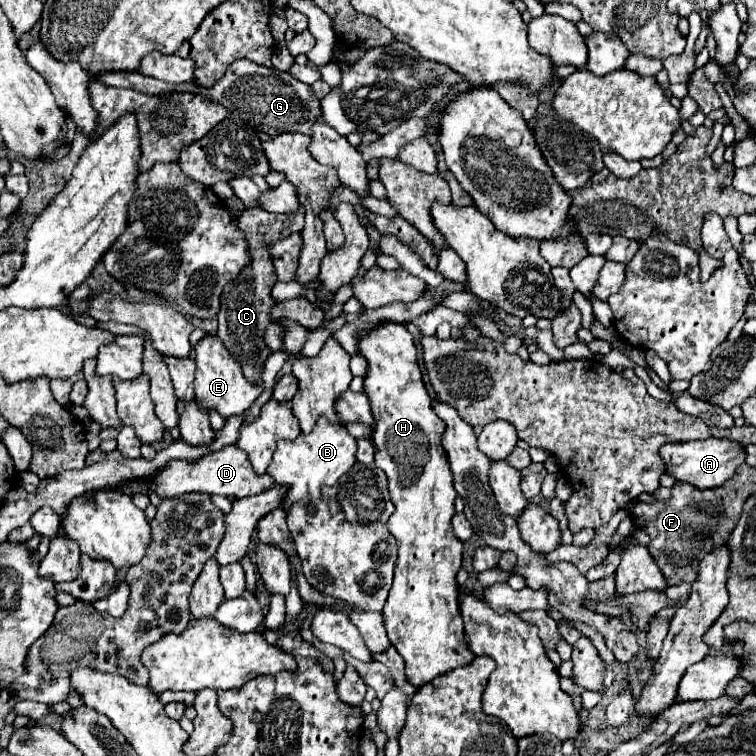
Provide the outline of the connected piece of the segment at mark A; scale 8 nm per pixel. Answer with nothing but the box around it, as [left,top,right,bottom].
[661,438,747,488]

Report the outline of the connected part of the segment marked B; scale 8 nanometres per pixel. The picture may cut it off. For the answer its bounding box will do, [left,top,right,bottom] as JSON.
[267,418,357,514]

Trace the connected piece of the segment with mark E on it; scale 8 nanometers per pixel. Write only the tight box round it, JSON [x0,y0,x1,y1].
[195,336,263,418]

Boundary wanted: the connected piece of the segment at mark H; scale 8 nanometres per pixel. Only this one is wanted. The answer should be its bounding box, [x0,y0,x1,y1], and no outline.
[359,324,473,688]

